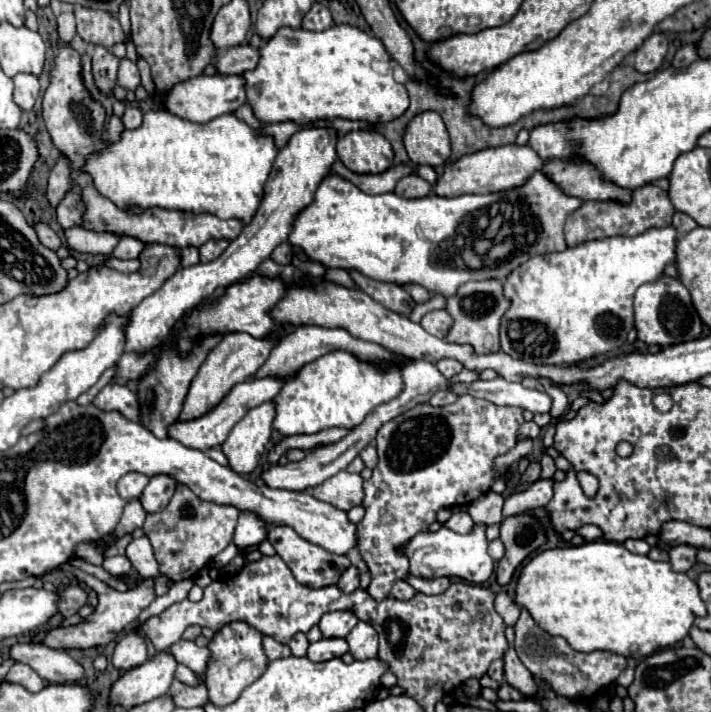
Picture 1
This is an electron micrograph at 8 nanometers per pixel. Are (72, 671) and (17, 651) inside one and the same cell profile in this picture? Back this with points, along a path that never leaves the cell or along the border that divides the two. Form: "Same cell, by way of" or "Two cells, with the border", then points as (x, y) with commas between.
Same cell, by way of (35, 652)

